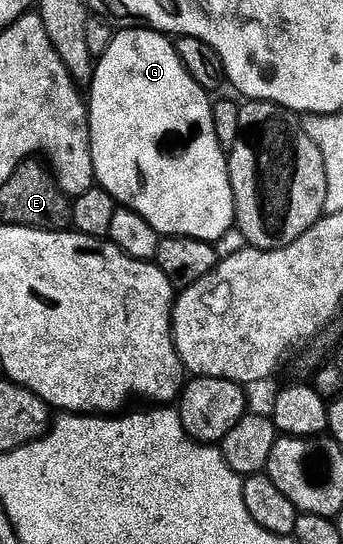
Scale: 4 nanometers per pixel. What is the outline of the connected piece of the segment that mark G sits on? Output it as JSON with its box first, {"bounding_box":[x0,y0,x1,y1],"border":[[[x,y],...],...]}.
{"bounding_box":[89,26,236,242],"border":[[[127,26],[127,28],[122,32],[122,30],[116,31],[113,42],[109,42],[109,50],[105,50],[105,54],[98,57],[97,63],[95,65],[95,75],[91,78],[91,83],[89,85],[89,91],[91,91],[91,96],[89,92],[89,119],[91,121],[91,153],[93,154],[93,170],[95,171],[95,179],[97,181],[98,187],[104,188],[104,190],[115,199],[116,205],[122,206],[124,208],[129,208],[135,211],[145,218],[146,222],[149,222],[150,226],[153,226],[154,230],[159,232],[160,237],[165,236],[188,236],[189,238],[197,238],[198,240],[205,240],[208,242],[214,242],[221,238],[221,234],[225,234],[230,228],[236,227],[235,223],[235,199],[233,198],[233,186],[231,185],[231,175],[227,169],[227,162],[229,159],[228,153],[223,150],[222,146],[218,142],[217,130],[214,129],[214,110],[212,108],[213,100],[212,97],[207,93],[204,88],[197,86],[197,82],[193,82],[193,78],[189,74],[189,70],[185,70],[185,66],[181,62],[181,58],[177,54],[174,43],[164,33],[156,32],[153,28],[148,28],[146,26]]]}

